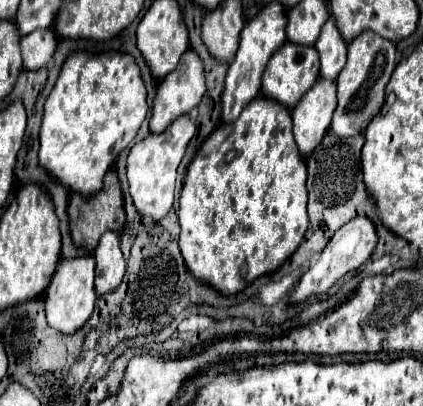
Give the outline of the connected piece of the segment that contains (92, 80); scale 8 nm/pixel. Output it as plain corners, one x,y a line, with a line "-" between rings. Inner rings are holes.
88,52
70,54
44,104
38,152
40,166
70,192
84,194
84,198
96,194
112,162
138,134
146,112
146,88
132,56
120,52
98,56

